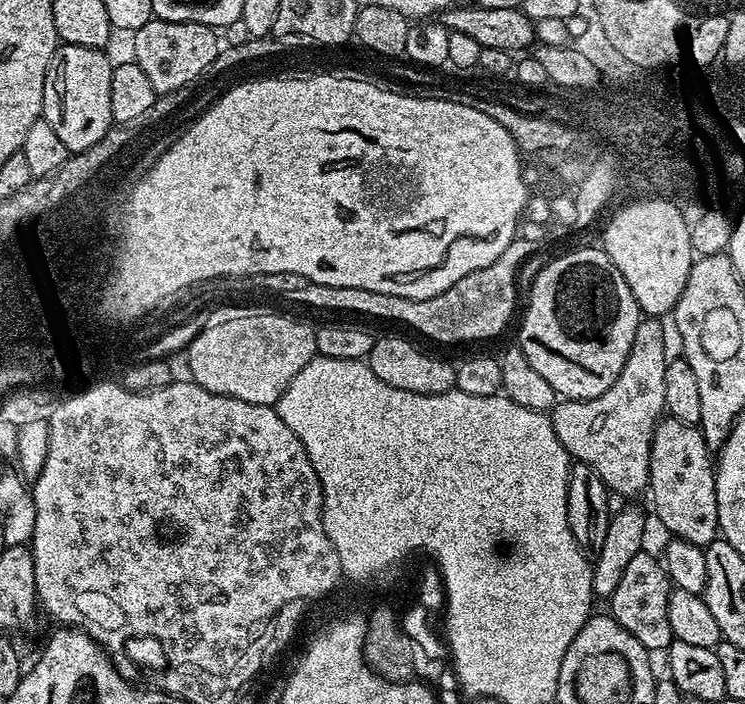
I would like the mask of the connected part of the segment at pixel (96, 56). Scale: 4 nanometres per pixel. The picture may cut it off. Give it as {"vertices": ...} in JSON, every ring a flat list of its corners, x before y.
{"vertices":[[61,43,57,47,46,74,42,119,50,122,50,126,54,129,54,134,58,134,58,138,62,141,62,146,66,146,69,153,79,153,90,146,94,146,114,124,112,111,110,110,110,78,112,77,112,69,113,66,108,61,104,50,66,43]]}

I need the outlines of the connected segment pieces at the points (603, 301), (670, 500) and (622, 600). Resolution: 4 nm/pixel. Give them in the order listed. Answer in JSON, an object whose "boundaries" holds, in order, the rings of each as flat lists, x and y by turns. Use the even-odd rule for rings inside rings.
{"boundaries":[[[603,247,576,248,565,256,553,255,537,274,526,298,528,309,520,324,518,347,526,354,530,366,550,382,557,397,565,400,589,400,606,394,606,390,614,386,618,374,622,374,622,366,626,366,642,313,630,286,626,286,626,278,622,278,618,266,614,266]],[[671,418,661,419,657,424,652,431,647,491,652,492,652,504,656,507,656,516,660,519,661,526,666,531,672,532,668,534,675,539,701,546,707,546,712,540,717,539,720,523,718,522,718,502,716,501,714,456,697,425,678,422]],[[641,550,630,558,626,571,622,574,622,582,618,582,618,590,610,598,610,615,612,619,623,626,649,653,663,653,673,642,673,634,670,630,670,618,668,617,668,603,673,590,673,583,665,572,665,567,659,559,656,560,648,553]]]}

